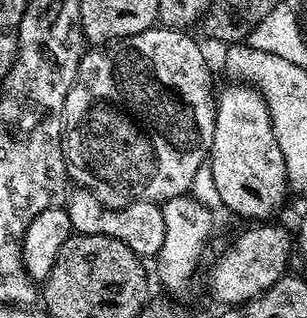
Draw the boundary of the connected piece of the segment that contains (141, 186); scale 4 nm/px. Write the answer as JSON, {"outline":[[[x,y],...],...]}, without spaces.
{"outline":[[[153,27],[138,35],[124,37],[103,47],[92,47],[85,52],[76,72],[76,81],[66,95],[64,104],[64,163],[68,167],[69,178],[77,181],[81,190],[94,193],[106,207],[123,207],[131,201],[154,201],[163,203],[176,196],[185,195],[191,190],[192,180],[198,167],[209,160],[214,139],[214,123],[216,122],[216,103],[214,89],[212,93],[212,77],[208,74],[208,61],[200,50],[200,45],[191,37],[191,32],[167,27]]]}

